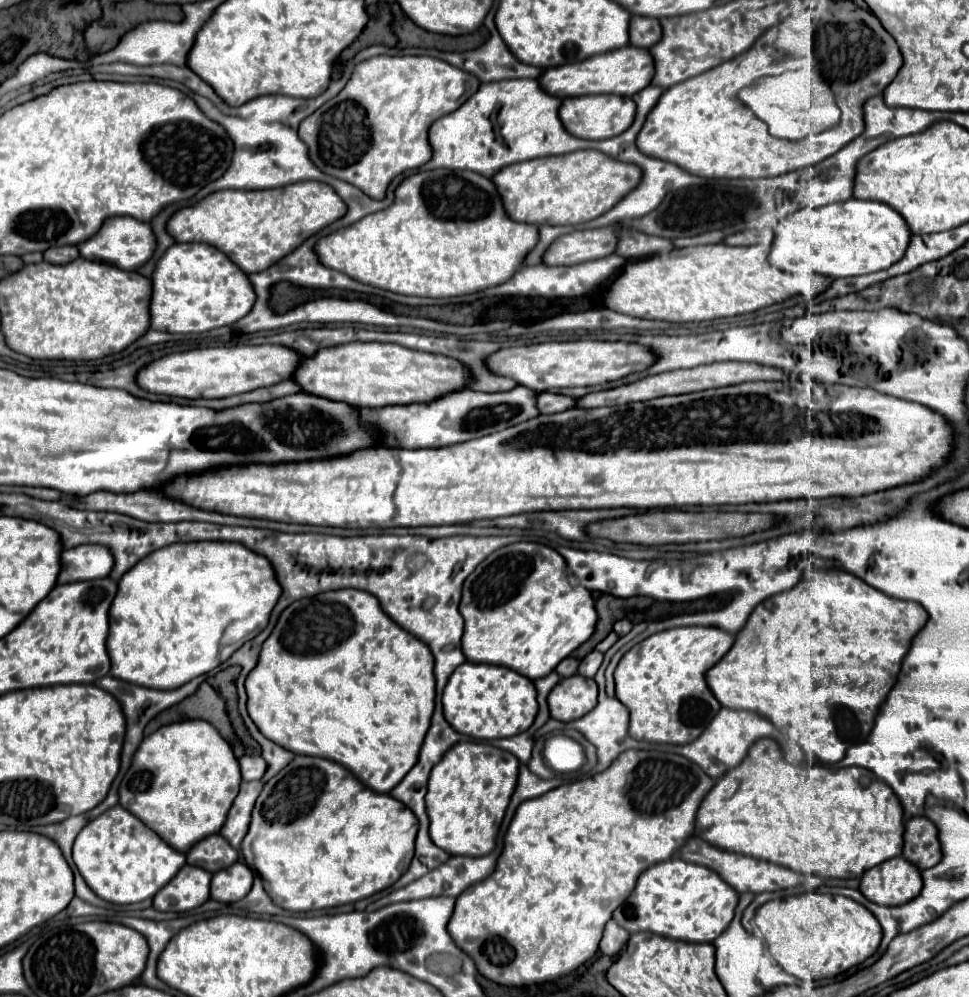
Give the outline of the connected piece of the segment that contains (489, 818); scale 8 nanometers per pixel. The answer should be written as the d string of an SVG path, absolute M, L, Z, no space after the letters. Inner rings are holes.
M460 741L432 769L426 793L426 813L430 817L432 841L450 855L486 855L494 849L494 839L516 787L520 761L498 747L474 741Z

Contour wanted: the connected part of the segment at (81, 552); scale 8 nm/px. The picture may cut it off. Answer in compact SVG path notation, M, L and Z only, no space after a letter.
M80 545L74 549L62 551L62 569L58 575L58 585L92 581L108 577L114 559L110 551L102 545Z

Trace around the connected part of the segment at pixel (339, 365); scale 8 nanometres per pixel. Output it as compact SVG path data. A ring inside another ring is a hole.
M352 341L318 349L312 357L306 357L306 363L298 367L298 375L294 375L292 381L308 395L342 401L354 407L384 407L434 401L438 395L464 387L470 381L470 375L462 363L444 355L412 351L396 343Z

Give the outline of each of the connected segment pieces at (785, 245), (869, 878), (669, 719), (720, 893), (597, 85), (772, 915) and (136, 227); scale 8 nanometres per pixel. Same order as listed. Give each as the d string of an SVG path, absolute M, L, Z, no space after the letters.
M848 199L818 209L790 213L774 227L770 265L792 275L818 273L824 277L854 277L888 269L902 259L910 241L910 229L902 215L878 201Z
M902 855L892 857L862 875L862 895L878 905L902 905L922 889L920 869Z
M676 627L634 645L614 671L616 697L630 711L630 737L670 745L694 741L722 707L706 683L706 671L728 653L732 643L730 633L714 627Z
M668 859L648 867L630 893L614 911L614 921L628 933L650 931L668 939L692 943L712 943L732 921L738 893L708 867L682 859Z
M626 45L622 49L600 53L578 63L570 63L570 65L566 63L566 65L544 69L542 75L538 77L538 83L546 93L560 99L578 97L578 95L594 95L594 93L612 93L612 95L632 97L634 93L650 85L652 75L654 75L654 61L650 59L650 53L646 49Z
M816 891L802 893L802 895L790 895L784 899L772 899L770 903L764 903L756 911L756 925L764 935L764 949L766 955L776 959L776 963L790 975L802 979L802 981L818 981L818 979L830 979L844 971L848 971L854 965L864 963L880 945L882 939L882 927L874 915L856 903L854 899L840 897L840 895L820 895Z
M110 217L102 223L102 227L96 235L92 235L90 239L86 239L84 243L78 245L78 251L80 251L80 257L84 257L84 259L104 261L104 263L116 265L120 269L134 271L152 257L154 247L156 247L156 237L148 223L136 221L134 217Z

